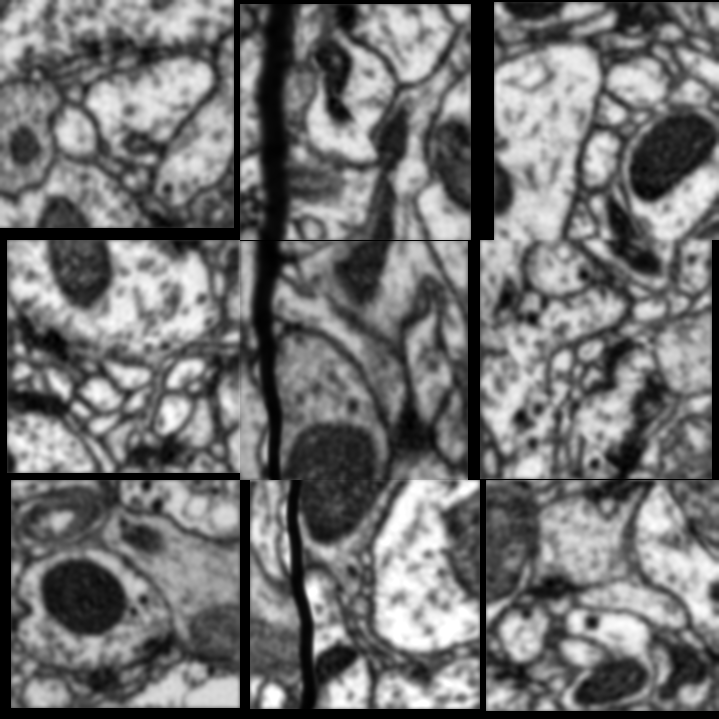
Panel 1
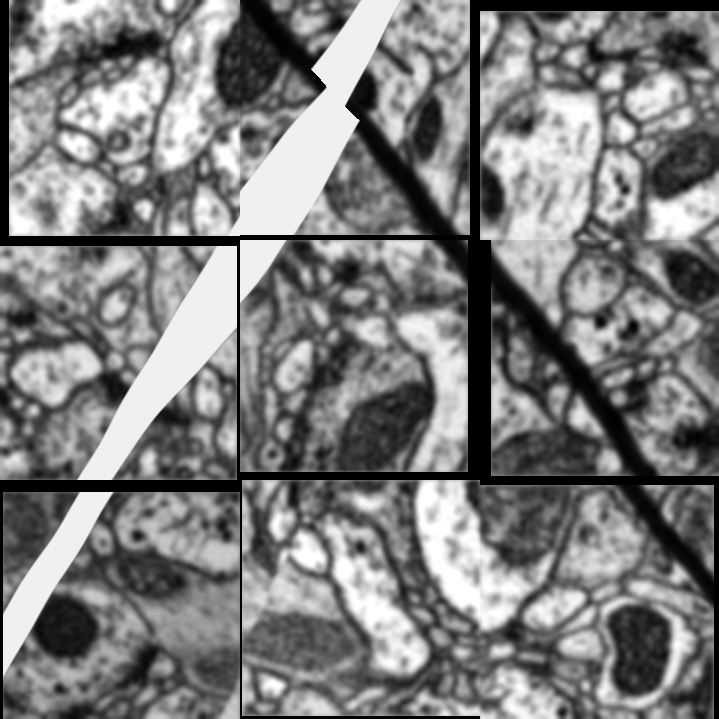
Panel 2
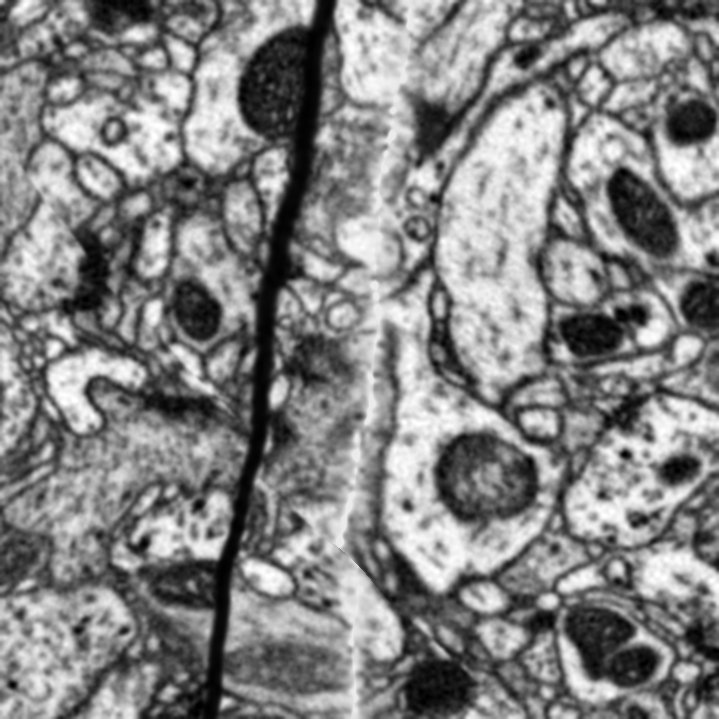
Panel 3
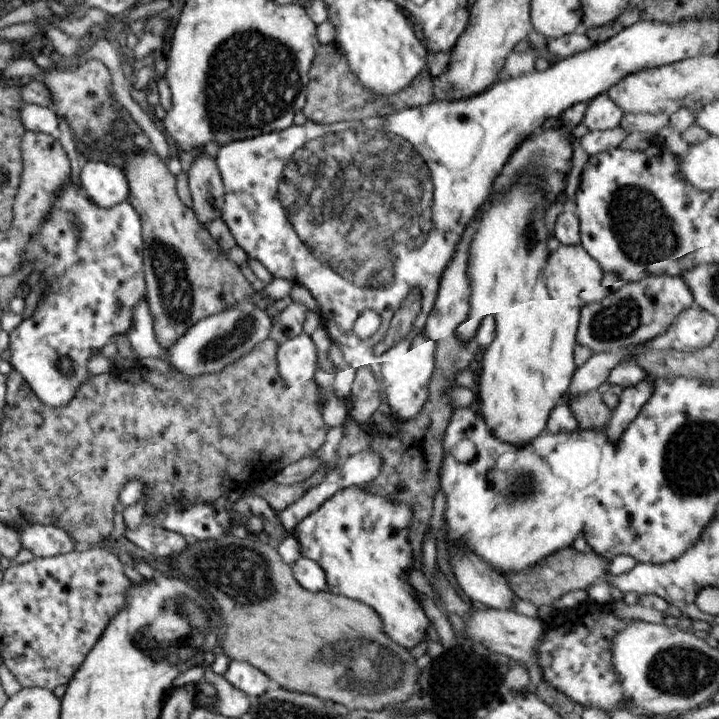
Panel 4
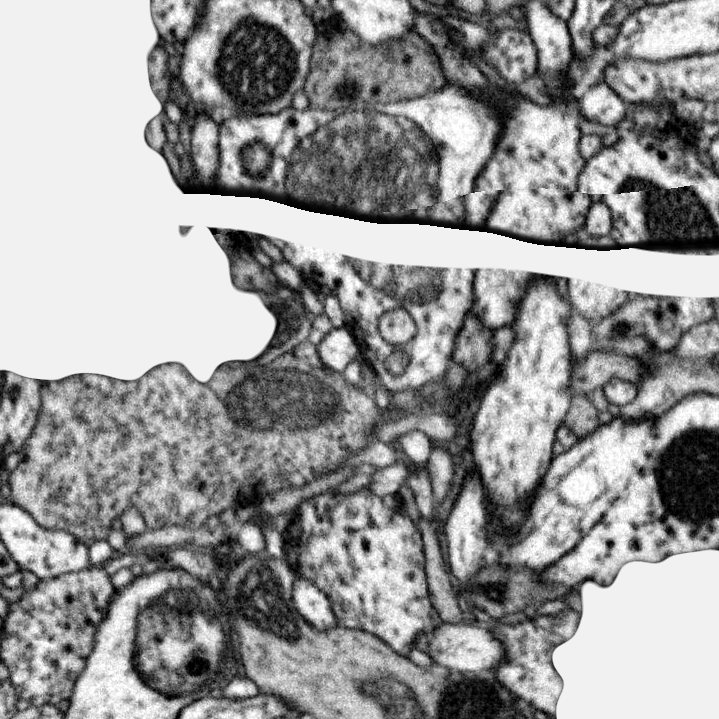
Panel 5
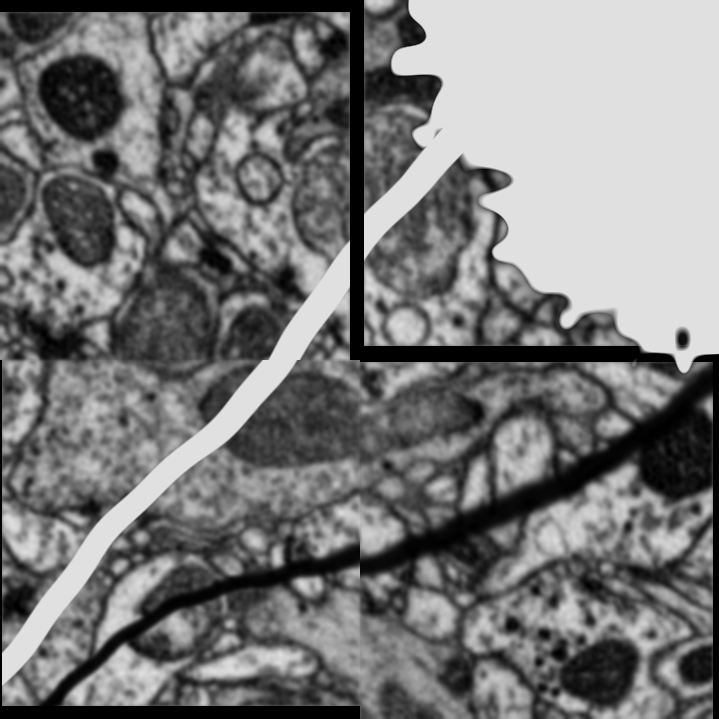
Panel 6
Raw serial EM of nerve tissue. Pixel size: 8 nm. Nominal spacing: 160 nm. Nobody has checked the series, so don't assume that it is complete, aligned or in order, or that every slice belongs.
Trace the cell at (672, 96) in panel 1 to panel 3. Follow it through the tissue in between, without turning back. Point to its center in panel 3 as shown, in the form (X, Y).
(628, 95)

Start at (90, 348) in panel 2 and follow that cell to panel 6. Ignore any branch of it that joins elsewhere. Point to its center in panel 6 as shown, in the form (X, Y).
(76, 258)

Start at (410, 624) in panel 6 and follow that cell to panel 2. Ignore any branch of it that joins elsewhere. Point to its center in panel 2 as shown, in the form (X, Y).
(585, 646)

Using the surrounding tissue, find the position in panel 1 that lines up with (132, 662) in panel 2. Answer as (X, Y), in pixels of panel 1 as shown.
(151, 632)

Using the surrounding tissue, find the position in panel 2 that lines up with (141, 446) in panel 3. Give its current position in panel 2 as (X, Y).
(98, 427)

